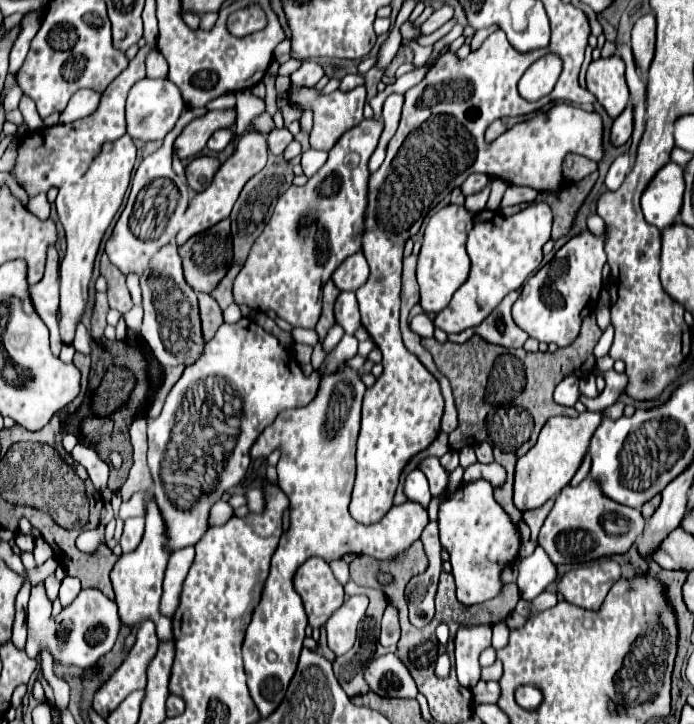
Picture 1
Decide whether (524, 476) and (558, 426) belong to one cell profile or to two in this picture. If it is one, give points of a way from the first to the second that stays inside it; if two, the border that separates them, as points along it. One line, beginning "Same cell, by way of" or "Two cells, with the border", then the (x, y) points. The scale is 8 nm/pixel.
Same cell, by way of (524, 475)

